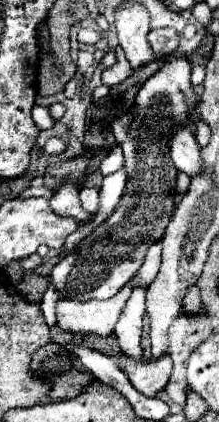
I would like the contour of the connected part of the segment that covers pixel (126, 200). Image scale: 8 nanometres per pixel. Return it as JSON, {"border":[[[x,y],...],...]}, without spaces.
{"border":[[[172,57],[164,63],[164,67],[160,71],[156,71],[138,91],[136,99],[134,99],[134,107],[132,113],[134,115],[120,115],[118,119],[114,119],[110,123],[110,129],[116,137],[116,143],[120,145],[120,149],[124,151],[124,167],[126,167],[126,189],[120,197],[120,203],[116,207],[116,211],[104,221],[100,223],[88,237],[84,237],[80,241],[80,245],[76,247],[76,251],[68,253],[50,273],[50,283],[62,293],[64,299],[78,299],[78,301],[88,301],[88,299],[110,299],[112,295],[116,295],[140,269],[140,265],[144,265],[144,257],[148,251],[148,245],[152,245],[152,241],[160,241],[168,221],[172,219],[172,213],[176,209],[174,203],[174,191],[176,191],[176,177],[178,177],[178,169],[172,165],[172,159],[168,155],[168,141],[170,135],[176,127],[186,127],[188,125],[188,117],[190,111],[196,109],[198,105],[198,95],[194,93],[194,87],[190,83],[190,63],[184,57]]]}

